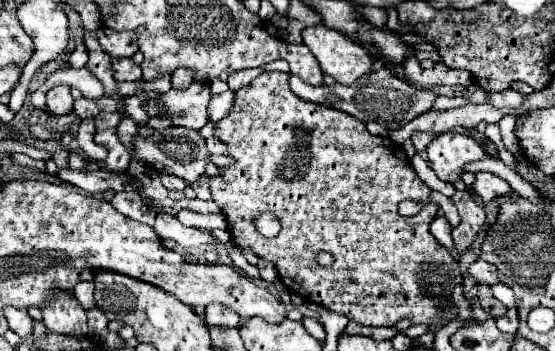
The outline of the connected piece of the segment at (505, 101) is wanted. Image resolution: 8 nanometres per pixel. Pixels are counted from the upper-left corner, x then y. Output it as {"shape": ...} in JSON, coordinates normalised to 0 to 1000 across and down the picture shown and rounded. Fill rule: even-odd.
{"shape":[[[915,254],[915,259],[901,259],[901,265],[883,265],[879,288],[890,305],[937,305],[941,288],[944,288],[944,276],[948,271],[930,265],[926,254]]]}

